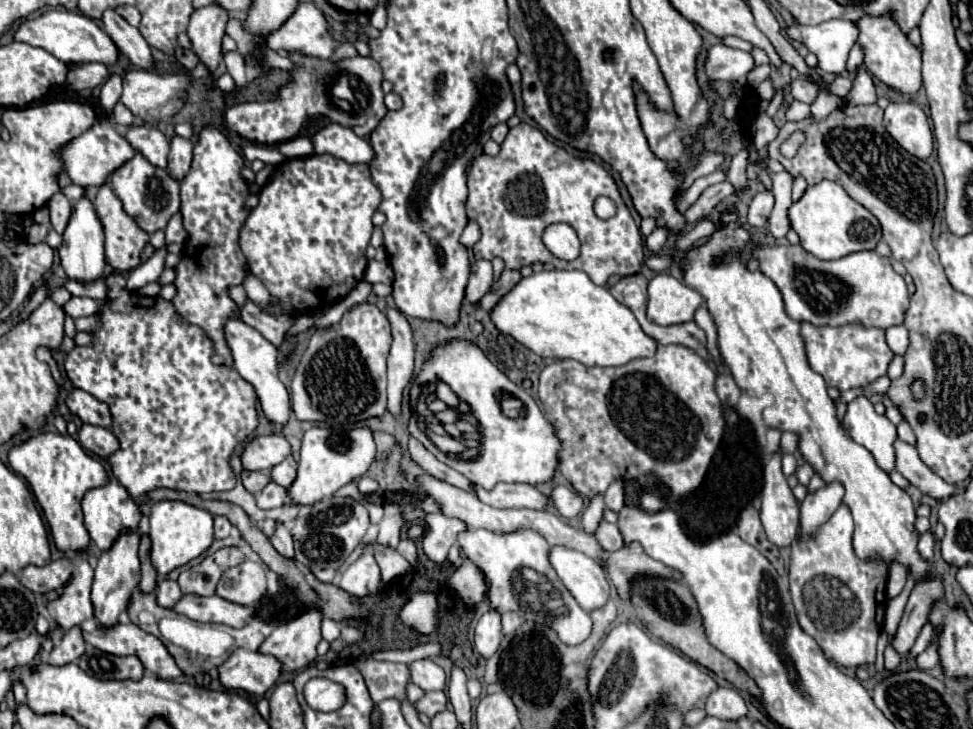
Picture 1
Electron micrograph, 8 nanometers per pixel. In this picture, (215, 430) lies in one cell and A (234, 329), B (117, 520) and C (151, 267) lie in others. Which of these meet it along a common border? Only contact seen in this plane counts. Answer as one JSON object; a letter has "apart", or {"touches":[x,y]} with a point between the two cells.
{"A":{"touches":[250,385]},"B":{"touches":[130,494]},"C":{"touches":[125,285]}}

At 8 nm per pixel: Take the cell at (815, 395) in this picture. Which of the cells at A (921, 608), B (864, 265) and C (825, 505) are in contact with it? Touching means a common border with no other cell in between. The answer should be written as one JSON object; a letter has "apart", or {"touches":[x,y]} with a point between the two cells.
{"A":{"touches":[927,577]},"B":{"touches":[781,294]},"C":{"touches":[840,485]}}

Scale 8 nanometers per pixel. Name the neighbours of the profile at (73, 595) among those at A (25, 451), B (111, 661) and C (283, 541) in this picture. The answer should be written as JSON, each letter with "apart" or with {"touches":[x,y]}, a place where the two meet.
{"A":{"touches":[80,551]},"B":"apart","C":"apart"}

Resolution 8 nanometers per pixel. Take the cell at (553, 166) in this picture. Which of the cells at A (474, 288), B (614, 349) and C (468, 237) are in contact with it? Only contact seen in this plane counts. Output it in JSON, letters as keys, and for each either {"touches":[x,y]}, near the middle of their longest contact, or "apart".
{"A":{"touches":[483,259]},"B":{"touches":[584,273]},"C":{"touches":[479,231]}}

